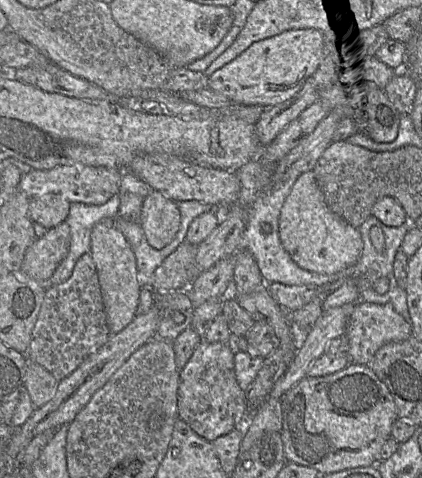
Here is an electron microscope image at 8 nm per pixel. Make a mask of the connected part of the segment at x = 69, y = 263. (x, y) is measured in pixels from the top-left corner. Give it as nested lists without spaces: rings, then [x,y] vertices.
[[[114,195],[101,205],[70,203],[69,213],[65,219],[70,227],[68,252],[48,280],[48,286],[61,284],[71,276],[77,260],[90,251],[93,227],[103,219],[115,219],[118,215],[119,205],[118,195]]]

